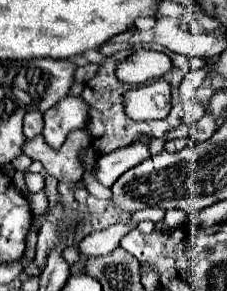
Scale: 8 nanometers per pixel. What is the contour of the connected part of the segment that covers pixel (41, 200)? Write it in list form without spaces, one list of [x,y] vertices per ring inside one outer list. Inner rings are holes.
[[[44,191],[42,193],[36,193],[36,195],[26,195],[26,199],[30,203],[30,209],[32,209],[34,217],[38,217],[46,209],[46,205],[48,205],[48,199],[46,199],[46,193]]]

